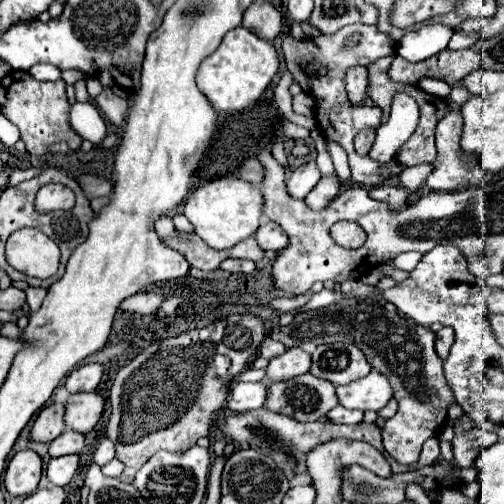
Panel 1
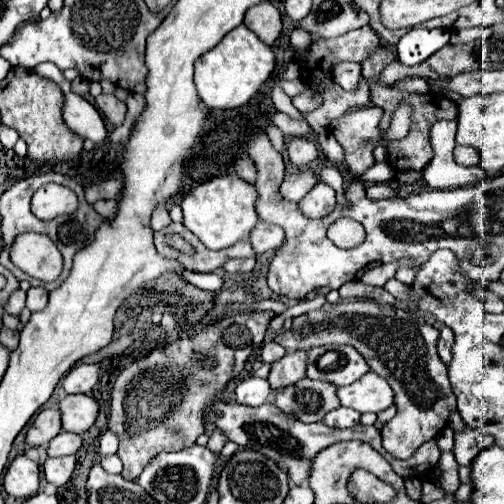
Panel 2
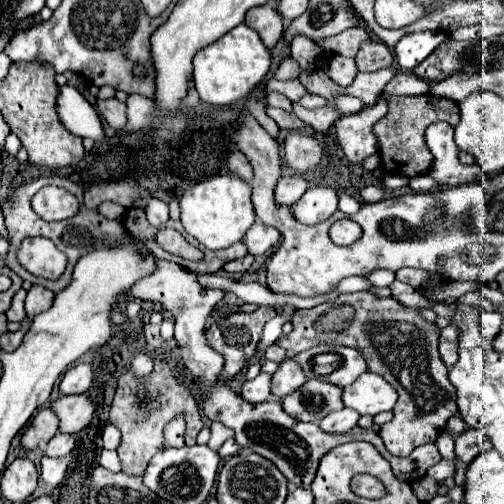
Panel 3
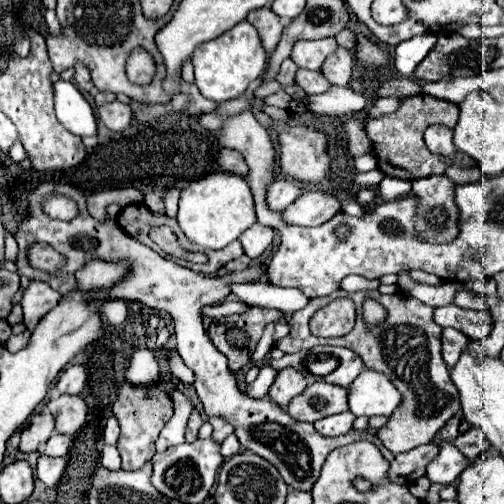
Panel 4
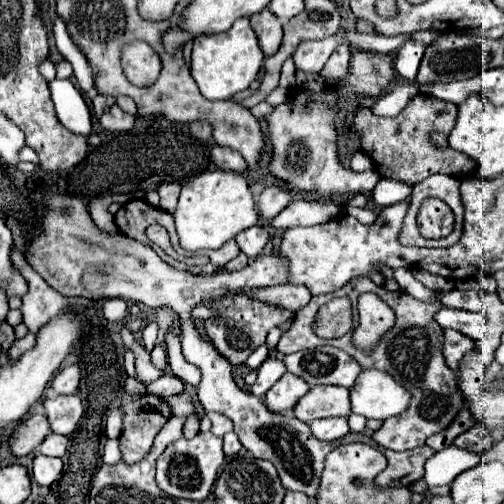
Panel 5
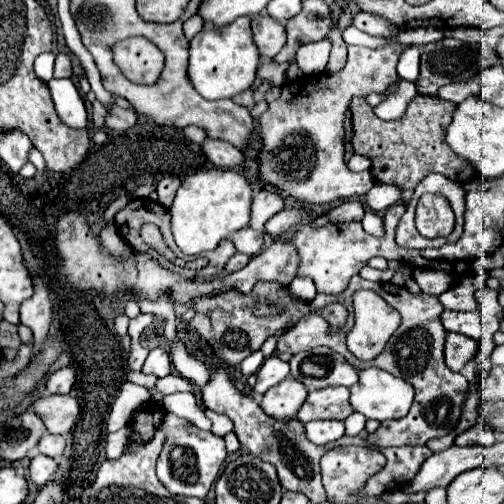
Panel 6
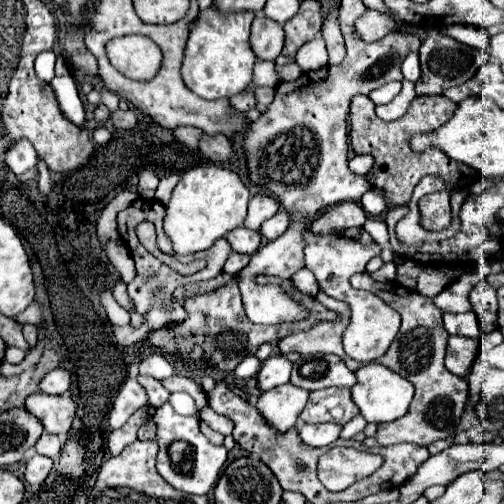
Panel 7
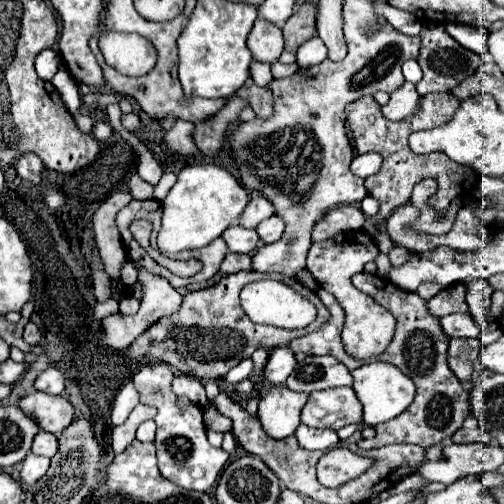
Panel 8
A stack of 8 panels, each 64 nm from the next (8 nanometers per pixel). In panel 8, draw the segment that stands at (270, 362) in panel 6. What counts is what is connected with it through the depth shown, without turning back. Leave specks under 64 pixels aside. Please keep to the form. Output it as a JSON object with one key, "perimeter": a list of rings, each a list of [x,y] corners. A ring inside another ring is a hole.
{"perimeter":[[[274,348],[264,366],[264,384],[270,384],[270,386],[284,384],[284,380],[290,376],[294,366],[296,366],[296,360],[294,360],[292,350]]]}

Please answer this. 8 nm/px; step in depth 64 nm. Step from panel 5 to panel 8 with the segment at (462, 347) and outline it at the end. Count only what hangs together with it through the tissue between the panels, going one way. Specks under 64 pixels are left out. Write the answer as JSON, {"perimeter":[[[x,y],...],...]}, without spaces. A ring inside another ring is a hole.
{"perimeter":[[[450,338],[448,366],[462,384],[470,382],[480,352],[482,352],[482,342],[476,338]]]}

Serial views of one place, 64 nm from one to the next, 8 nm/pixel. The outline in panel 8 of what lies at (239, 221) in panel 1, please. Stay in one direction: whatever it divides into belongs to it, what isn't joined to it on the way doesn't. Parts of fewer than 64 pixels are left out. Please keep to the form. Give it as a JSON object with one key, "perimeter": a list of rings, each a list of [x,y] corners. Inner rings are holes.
{"perimeter":[[[216,164],[186,166],[178,174],[178,182],[162,202],[162,230],[158,234],[158,246],[162,252],[184,252],[204,248],[222,232],[232,226],[244,212],[250,196],[248,190],[224,168]]]}

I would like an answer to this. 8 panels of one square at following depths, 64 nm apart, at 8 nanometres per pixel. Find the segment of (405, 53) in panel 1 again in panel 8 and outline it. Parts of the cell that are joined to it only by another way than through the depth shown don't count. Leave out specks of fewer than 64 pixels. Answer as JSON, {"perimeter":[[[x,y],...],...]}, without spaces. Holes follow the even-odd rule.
{"perimeter":[[[414,58],[406,60],[404,66],[402,66],[402,70],[404,70],[404,78],[406,78],[408,82],[414,82],[414,84],[420,82],[422,70],[420,70],[420,66],[418,66],[418,60],[414,60]]]}

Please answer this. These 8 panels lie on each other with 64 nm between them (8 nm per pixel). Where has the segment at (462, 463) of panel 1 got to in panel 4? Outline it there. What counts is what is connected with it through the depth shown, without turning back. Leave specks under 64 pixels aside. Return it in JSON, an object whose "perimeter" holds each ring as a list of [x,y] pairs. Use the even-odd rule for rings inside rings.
{"perimeter":[[[468,428],[464,434],[460,434],[454,440],[454,446],[460,448],[460,452],[464,452],[464,456],[468,456],[468,460],[476,460],[484,452],[490,450],[488,438],[484,436],[484,432],[480,432],[480,428]]]}

